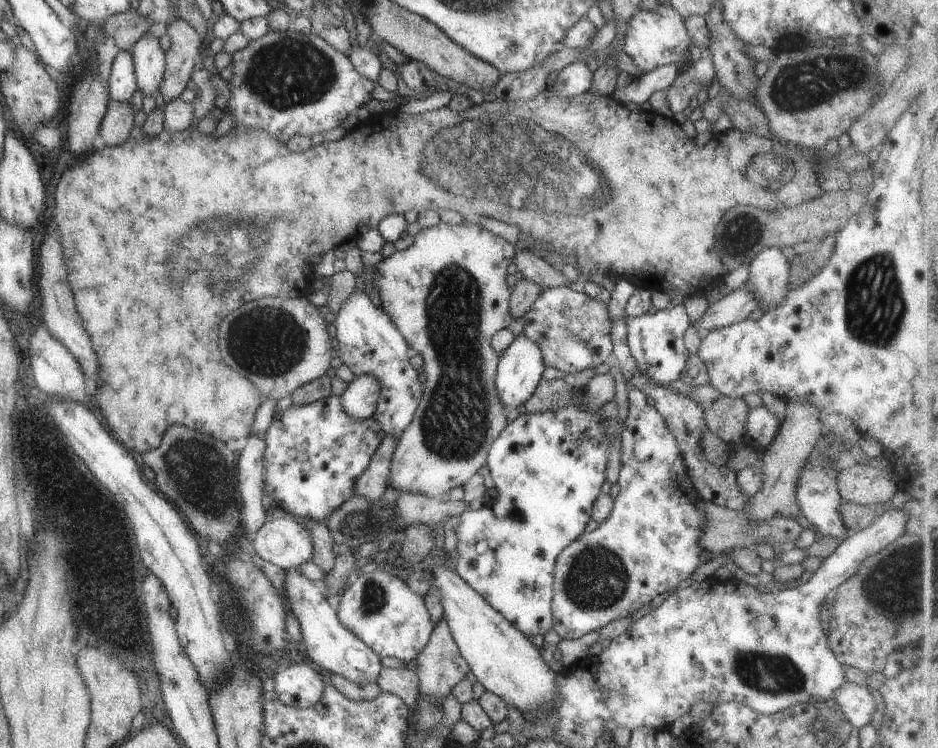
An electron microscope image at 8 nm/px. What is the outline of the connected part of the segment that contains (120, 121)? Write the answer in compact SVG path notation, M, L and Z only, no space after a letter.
M108 101L108 110L102 119L98 143L102 145L118 145L124 142L132 132L134 117L137 111L130 102Z

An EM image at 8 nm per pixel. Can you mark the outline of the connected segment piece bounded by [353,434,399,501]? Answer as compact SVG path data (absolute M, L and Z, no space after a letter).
M384 436L380 446L374 452L368 468L358 476L354 484L353 494L364 496L368 500L379 500L388 488L388 476L390 476L390 462L394 454L394 447L399 441L398 437Z

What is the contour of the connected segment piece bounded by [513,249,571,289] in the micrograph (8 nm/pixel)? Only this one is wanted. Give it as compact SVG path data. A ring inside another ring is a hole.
M518 250L513 263L516 264L518 271L525 275L526 279L541 284L543 289L553 286L568 287L570 285L571 281L562 274L560 267L552 265L542 256L534 255L533 251Z

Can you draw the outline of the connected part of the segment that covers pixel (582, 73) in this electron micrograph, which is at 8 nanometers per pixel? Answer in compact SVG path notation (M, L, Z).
M585 62L570 63L557 72L557 77L549 89L562 98L572 98L588 91L592 86L592 78L593 72Z

